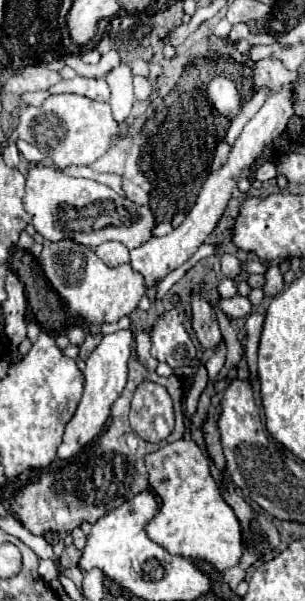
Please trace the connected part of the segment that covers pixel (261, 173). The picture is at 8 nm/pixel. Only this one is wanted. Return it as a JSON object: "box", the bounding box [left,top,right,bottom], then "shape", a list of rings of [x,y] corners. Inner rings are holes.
{"box":[255,162,277,182],"shape":[[[265,162],[265,164],[261,164],[261,166],[255,170],[255,178],[257,178],[259,182],[271,180],[271,178],[275,178],[275,176],[277,176],[277,168],[275,168],[273,162]]]}

